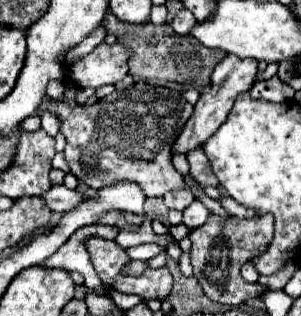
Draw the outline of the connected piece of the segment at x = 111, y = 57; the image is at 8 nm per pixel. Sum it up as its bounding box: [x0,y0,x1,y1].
[65,43,131,89]

